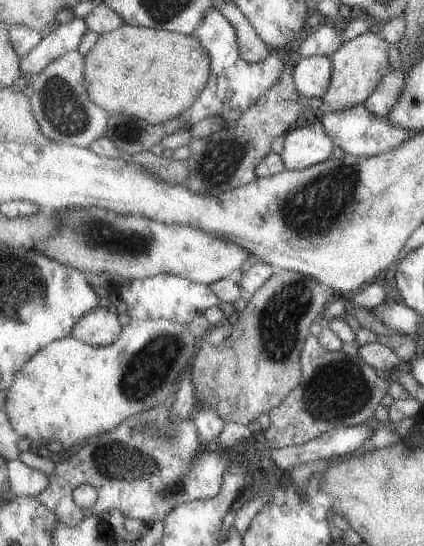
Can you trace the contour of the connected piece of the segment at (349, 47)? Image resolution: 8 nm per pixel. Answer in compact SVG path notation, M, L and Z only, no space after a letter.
M376 29L364 32L343 43L343 46L331 57L333 65L331 84L322 96L323 112L337 112L364 105L366 100L378 90L379 83L391 69L389 48L391 48L391 43L383 40Z

